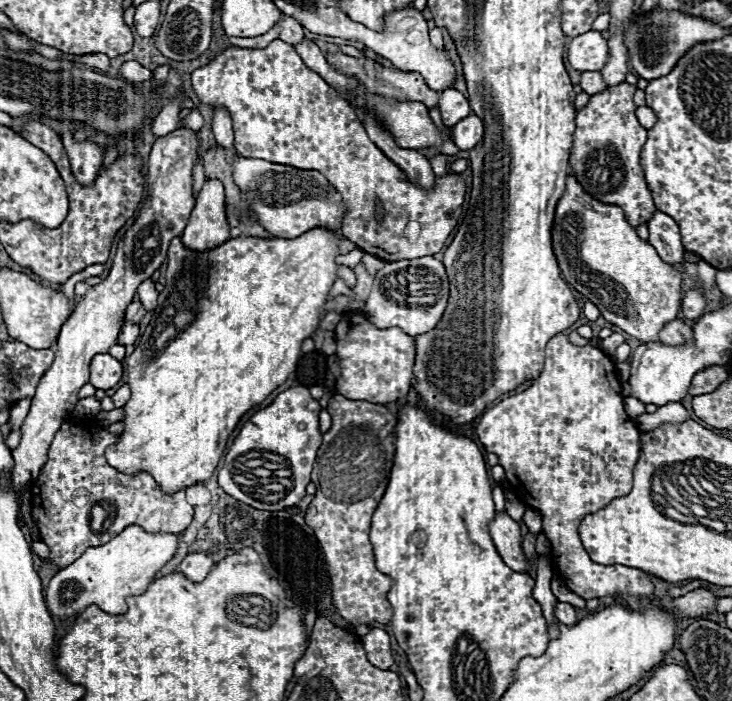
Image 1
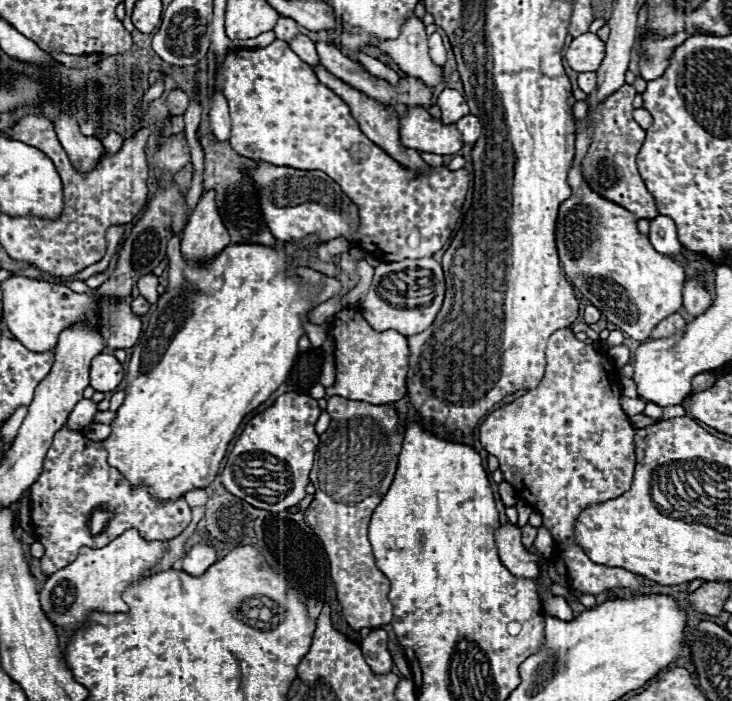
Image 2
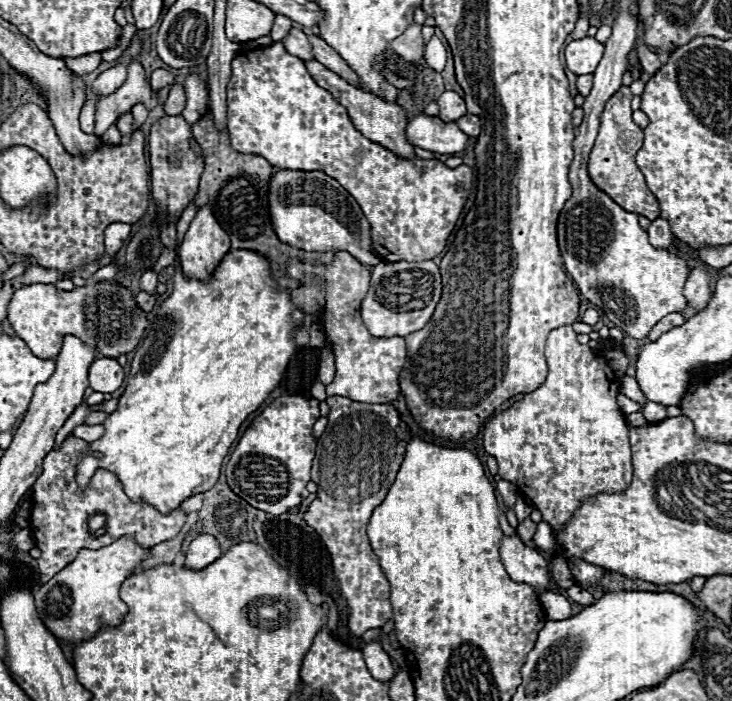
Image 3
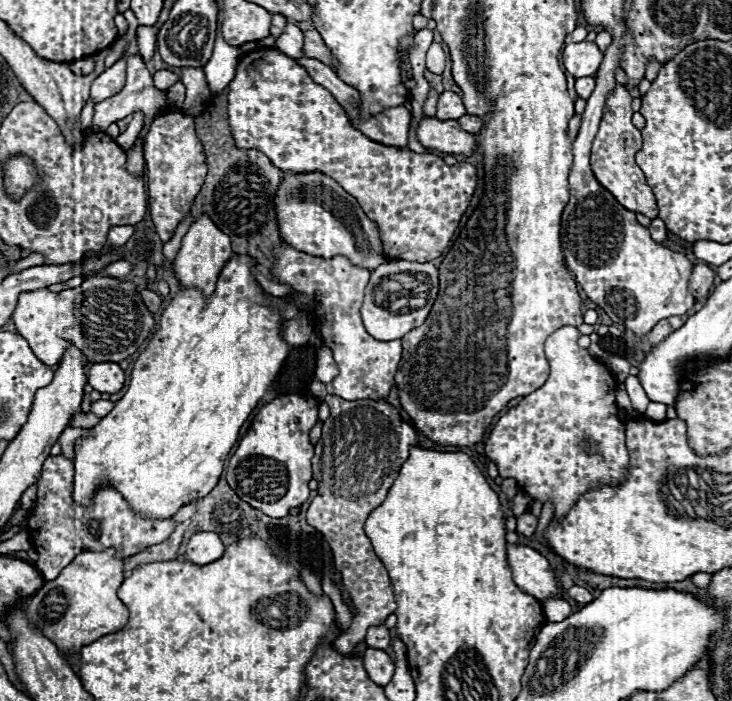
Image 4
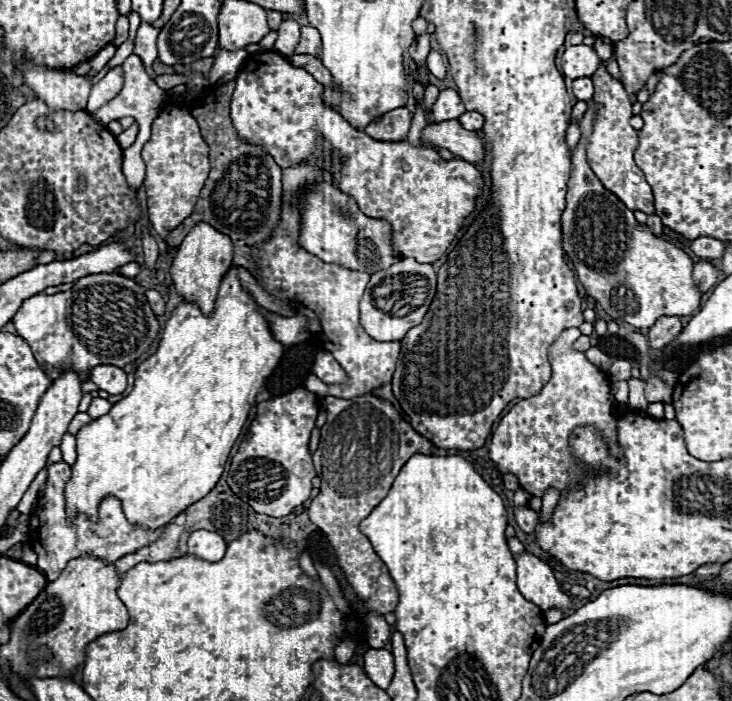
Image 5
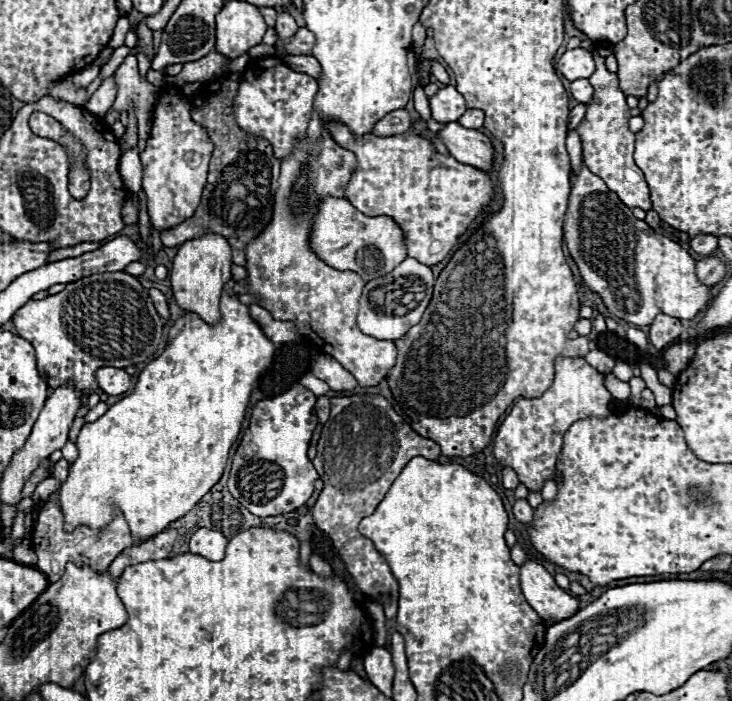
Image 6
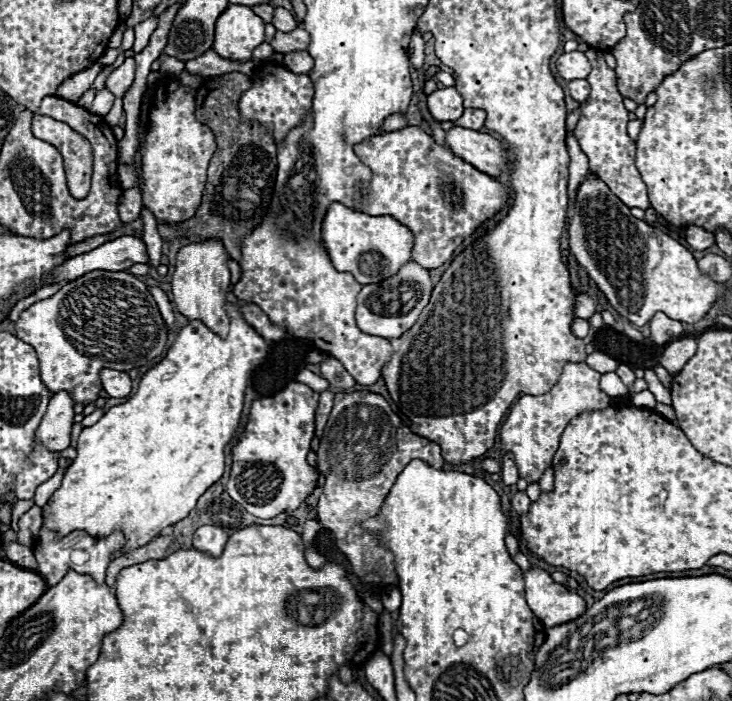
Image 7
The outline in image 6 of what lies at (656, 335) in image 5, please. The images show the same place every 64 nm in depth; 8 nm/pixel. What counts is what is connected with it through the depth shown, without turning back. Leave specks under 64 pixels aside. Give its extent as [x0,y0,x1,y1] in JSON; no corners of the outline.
[650,314,684,348]

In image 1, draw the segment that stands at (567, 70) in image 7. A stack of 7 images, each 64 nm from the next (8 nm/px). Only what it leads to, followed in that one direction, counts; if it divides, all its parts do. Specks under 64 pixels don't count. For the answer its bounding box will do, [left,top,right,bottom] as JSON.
[568,30,608,72]

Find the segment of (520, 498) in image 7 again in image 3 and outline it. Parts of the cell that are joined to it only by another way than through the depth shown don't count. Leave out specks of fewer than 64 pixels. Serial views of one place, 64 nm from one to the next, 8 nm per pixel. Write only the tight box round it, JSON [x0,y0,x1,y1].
[516,518,536,544]

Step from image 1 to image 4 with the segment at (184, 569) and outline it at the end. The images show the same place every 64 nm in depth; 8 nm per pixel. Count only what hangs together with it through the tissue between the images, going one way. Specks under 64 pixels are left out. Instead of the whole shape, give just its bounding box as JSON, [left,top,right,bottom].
[186,532,224,566]

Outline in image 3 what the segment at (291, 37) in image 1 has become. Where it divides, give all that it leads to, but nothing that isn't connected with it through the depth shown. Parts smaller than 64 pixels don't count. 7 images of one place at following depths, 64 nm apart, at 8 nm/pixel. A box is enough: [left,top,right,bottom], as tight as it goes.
[270,16,292,42]

